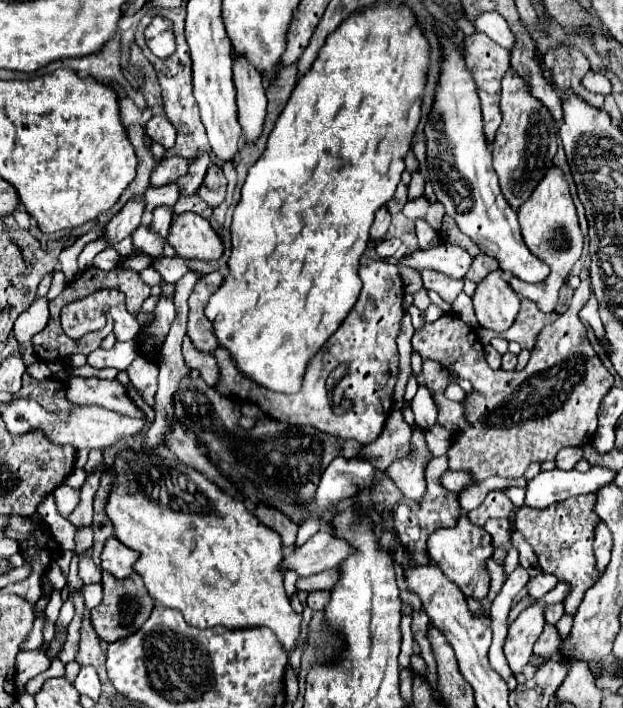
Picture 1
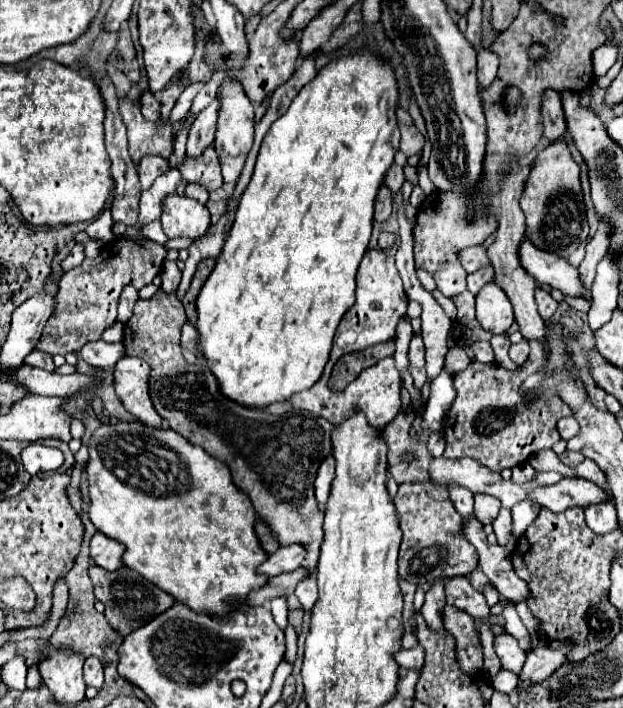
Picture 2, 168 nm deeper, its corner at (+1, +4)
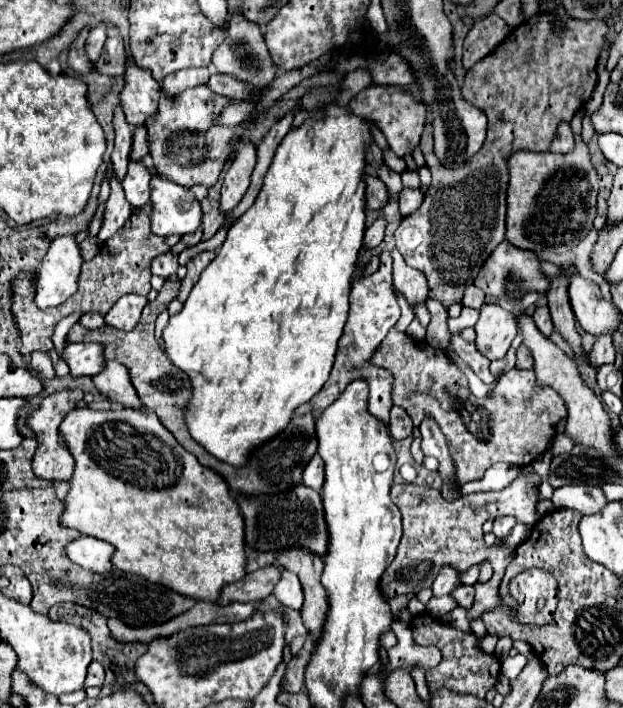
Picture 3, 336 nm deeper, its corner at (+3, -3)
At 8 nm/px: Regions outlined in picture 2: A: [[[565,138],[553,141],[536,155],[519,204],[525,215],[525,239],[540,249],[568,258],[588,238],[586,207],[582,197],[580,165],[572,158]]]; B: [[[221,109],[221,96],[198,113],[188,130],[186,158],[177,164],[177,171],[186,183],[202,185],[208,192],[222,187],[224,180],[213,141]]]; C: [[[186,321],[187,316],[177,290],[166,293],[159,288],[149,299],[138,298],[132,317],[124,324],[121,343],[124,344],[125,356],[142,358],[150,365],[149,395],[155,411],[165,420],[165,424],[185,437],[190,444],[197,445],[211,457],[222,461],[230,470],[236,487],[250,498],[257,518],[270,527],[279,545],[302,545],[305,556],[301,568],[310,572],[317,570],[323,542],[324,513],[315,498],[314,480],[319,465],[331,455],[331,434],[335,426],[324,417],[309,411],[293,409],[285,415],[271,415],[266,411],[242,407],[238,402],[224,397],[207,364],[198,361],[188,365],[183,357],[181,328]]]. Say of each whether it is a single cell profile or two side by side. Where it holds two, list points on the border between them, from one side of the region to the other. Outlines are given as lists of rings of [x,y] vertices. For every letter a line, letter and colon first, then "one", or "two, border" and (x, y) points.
A: one
B: two, border (212, 144), (196, 156), (186, 157)
C: one

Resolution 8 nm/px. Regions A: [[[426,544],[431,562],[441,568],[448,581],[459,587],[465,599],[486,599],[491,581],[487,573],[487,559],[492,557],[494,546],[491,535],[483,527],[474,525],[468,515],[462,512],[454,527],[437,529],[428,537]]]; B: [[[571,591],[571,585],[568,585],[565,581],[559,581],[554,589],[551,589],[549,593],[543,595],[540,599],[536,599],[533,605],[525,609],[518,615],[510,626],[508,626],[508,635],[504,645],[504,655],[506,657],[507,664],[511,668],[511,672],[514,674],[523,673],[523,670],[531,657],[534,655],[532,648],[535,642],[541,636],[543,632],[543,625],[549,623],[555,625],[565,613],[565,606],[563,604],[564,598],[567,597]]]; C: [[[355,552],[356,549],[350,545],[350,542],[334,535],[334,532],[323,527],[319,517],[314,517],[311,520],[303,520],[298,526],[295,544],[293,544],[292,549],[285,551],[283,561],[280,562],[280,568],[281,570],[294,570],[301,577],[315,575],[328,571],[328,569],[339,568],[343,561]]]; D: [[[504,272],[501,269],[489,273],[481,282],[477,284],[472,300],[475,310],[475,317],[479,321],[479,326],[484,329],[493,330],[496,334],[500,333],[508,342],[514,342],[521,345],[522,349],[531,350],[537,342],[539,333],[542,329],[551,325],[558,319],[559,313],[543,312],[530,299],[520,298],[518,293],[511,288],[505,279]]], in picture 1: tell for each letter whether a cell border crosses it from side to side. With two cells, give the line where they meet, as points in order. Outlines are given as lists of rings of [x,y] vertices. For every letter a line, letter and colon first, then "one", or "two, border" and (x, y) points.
A: one
B: two, border (562, 602), (554, 602), (543, 609), (545, 622)
C: two, border (323, 527), (312, 534), (301, 545), (292, 549)
D: two, border (522, 298), (512, 325), (500, 333)

